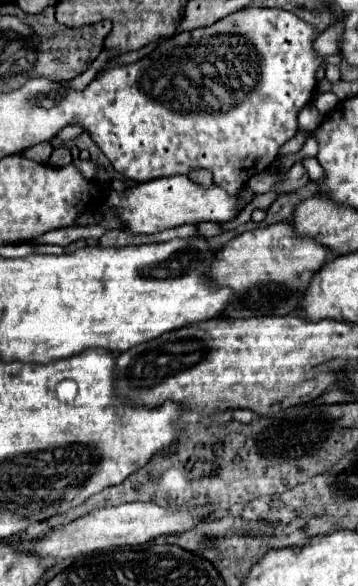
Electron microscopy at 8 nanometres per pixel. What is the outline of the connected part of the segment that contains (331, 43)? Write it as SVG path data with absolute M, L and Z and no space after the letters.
M332 23L324 33L320 33L314 41L314 51L322 57L326 55L339 55L340 54L340 31L342 27L338 23Z

